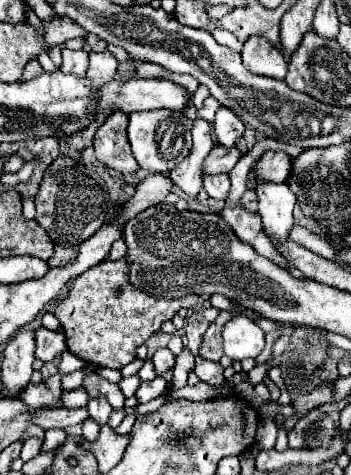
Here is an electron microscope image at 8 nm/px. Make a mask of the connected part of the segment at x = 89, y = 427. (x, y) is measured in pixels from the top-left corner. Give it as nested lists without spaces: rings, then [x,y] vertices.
[[[89,418],[89,420],[83,422],[83,438],[85,438],[85,440],[95,442],[97,436],[99,436],[99,430],[101,430],[101,426],[99,426],[93,418]]]

